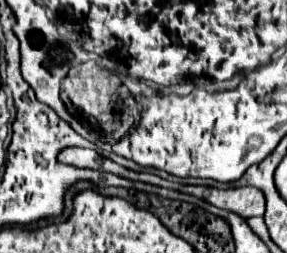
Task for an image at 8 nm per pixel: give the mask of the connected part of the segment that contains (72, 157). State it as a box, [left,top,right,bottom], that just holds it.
[58,148,104,170]

